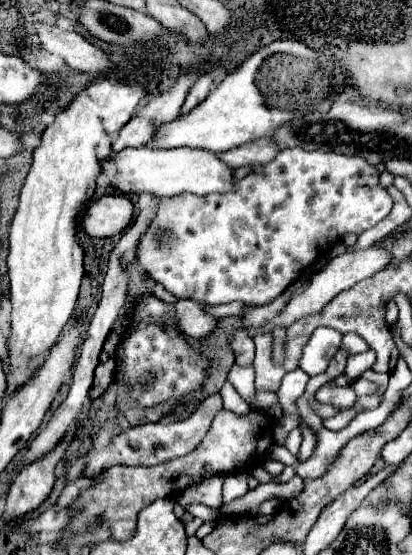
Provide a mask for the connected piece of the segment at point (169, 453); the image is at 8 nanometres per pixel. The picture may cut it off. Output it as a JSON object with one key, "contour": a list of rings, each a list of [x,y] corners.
{"contour":[[[213,394],[207,400],[201,402],[201,406],[197,408],[197,412],[193,412],[189,418],[181,420],[181,422],[171,422],[171,424],[145,424],[145,426],[135,426],[135,428],[127,428],[125,432],[121,432],[119,436],[115,436],[105,448],[91,452],[85,458],[85,476],[93,476],[97,472],[103,472],[109,466],[115,464],[123,464],[123,466],[139,466],[139,462],[145,464],[161,464],[165,460],[177,458],[177,456],[185,456],[189,452],[193,452],[199,442],[205,438],[213,416],[223,408],[221,402],[221,394]]]}

